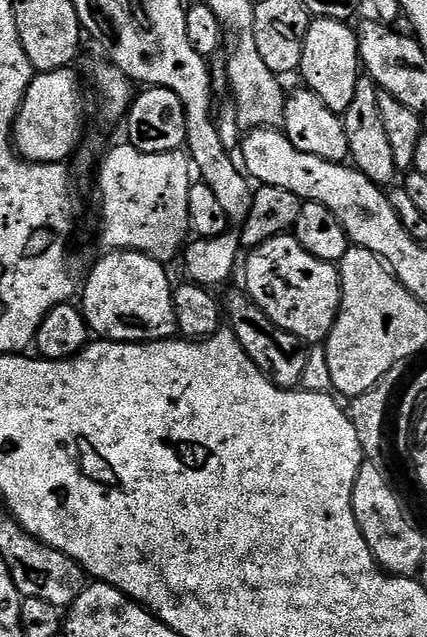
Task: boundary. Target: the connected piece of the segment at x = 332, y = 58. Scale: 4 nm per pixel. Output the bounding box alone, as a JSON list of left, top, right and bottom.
[298,18,362,116]

